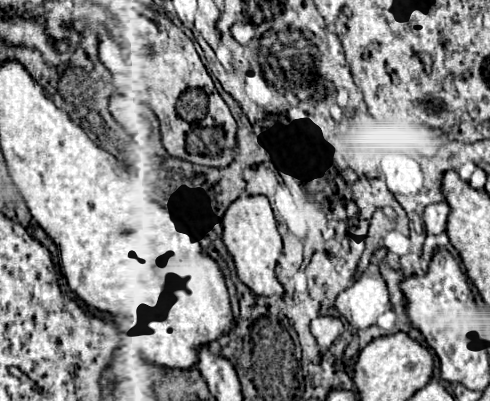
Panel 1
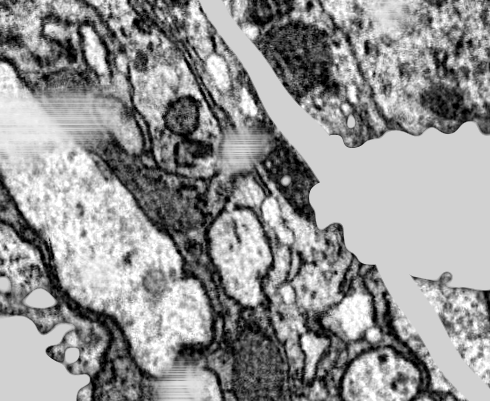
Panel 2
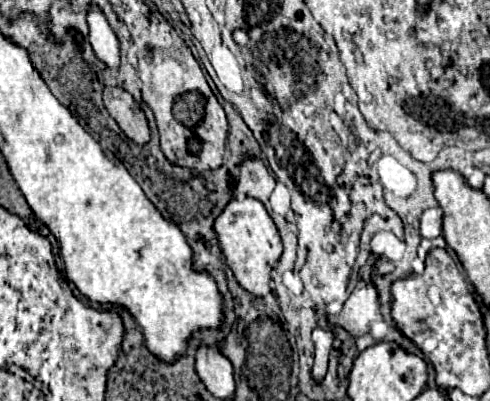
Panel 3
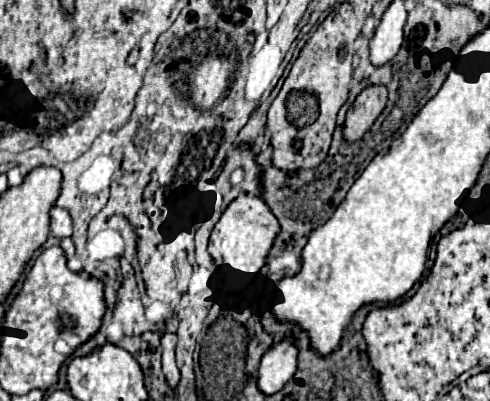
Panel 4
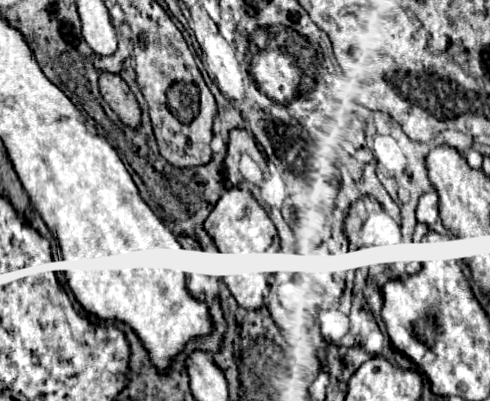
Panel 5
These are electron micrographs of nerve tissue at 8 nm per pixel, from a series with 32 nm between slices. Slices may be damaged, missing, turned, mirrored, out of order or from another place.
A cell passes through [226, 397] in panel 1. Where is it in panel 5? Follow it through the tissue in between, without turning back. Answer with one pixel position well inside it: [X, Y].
[209, 387]

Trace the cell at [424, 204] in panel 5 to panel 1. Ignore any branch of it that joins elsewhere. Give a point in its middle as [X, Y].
[436, 216]

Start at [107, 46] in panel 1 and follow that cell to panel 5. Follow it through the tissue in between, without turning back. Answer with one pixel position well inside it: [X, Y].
[97, 29]

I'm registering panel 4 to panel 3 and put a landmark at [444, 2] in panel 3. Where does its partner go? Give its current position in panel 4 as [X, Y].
[45, 2]

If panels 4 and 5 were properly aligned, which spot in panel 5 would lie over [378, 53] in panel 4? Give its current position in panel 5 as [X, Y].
[108, 45]

